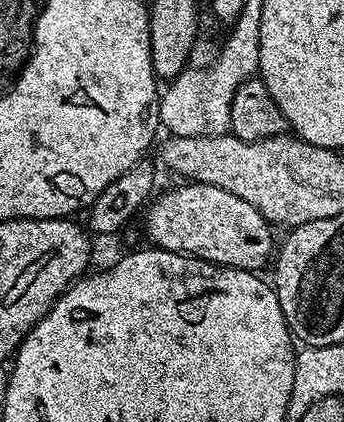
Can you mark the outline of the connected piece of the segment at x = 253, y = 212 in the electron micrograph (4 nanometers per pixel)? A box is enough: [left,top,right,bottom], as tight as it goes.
[145,181,277,272]

